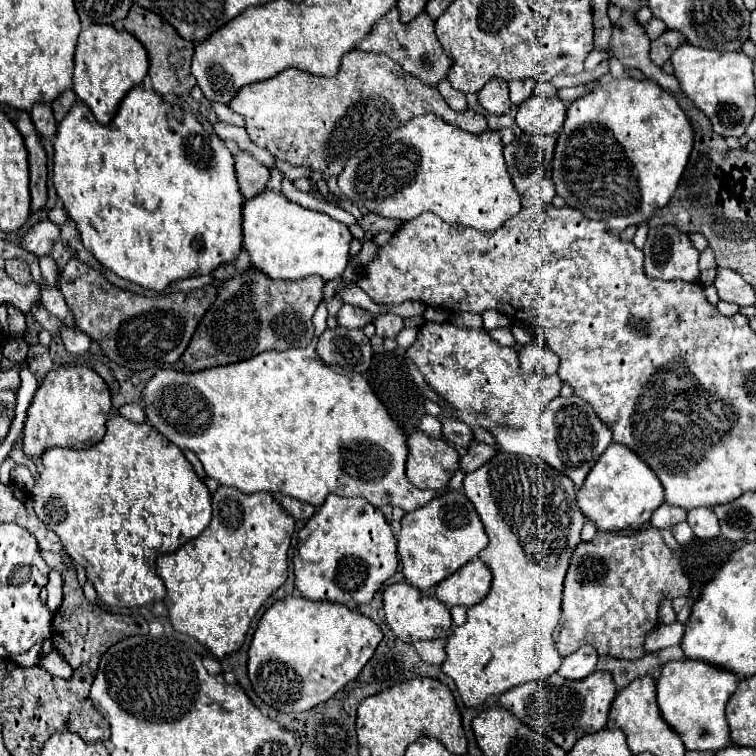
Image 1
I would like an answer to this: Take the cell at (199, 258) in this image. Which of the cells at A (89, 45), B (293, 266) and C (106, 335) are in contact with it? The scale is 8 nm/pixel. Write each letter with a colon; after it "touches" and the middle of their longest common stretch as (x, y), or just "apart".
A: touches (116, 112)
B: touches (241, 224)
C: touches (153, 291)

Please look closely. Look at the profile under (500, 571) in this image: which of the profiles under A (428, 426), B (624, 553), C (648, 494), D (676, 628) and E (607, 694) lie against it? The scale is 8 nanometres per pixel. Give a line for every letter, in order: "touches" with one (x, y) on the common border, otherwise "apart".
A: apart
B: touches (561, 603)
C: touches (579, 506)
D: apart
E: touches (528, 682)

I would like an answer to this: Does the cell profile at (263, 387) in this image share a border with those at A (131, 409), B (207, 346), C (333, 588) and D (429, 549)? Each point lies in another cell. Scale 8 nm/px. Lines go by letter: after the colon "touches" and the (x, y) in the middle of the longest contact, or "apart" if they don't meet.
A: touches (144, 411)
B: touches (250, 357)
C: touches (349, 497)
D: touches (423, 505)

